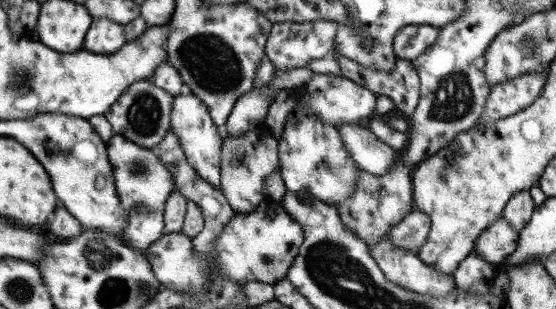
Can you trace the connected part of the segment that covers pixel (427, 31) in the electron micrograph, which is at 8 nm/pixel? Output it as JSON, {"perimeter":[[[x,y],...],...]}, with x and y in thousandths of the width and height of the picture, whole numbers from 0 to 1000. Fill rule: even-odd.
{"perimeter":[[[728,81],[712,100],[703,139],[710,184],[743,194],[788,123],[790,94],[777,81]]]}

